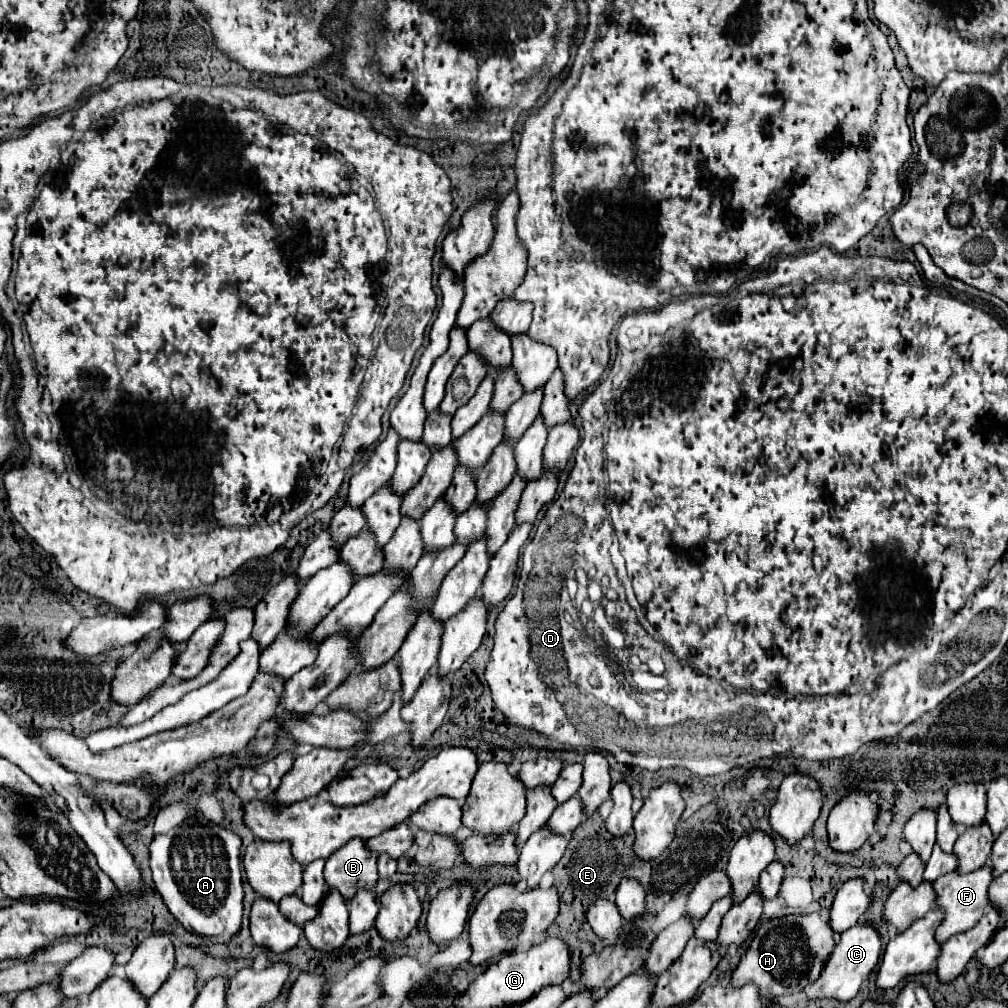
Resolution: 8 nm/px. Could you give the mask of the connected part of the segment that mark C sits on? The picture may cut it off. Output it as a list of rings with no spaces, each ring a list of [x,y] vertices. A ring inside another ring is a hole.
[[[868,921],[858,923],[846,931],[840,933],[840,941],[836,943],[830,959],[826,961],[826,967],[822,969],[820,979],[814,985],[806,987],[806,993],[810,999],[822,999],[822,997],[832,997],[832,999],[840,999],[840,1001],[850,1001],[856,997],[860,985],[868,979],[868,975],[874,971],[874,967],[878,965],[880,959],[880,951],[882,951],[882,941],[880,941],[880,933],[876,931],[876,927]]]

